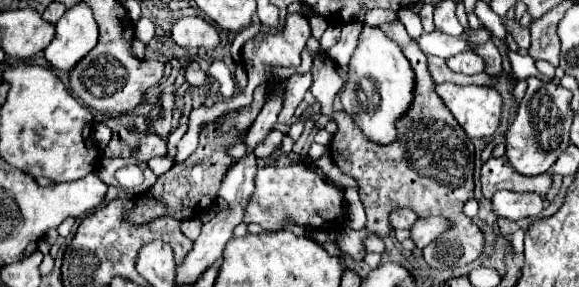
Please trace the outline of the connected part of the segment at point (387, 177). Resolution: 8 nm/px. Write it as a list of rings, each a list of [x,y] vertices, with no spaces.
[[[397,18],[394,23],[384,23],[382,31],[400,45],[404,57],[414,69],[414,101],[402,119],[398,119],[398,141],[394,141],[394,145],[374,145],[372,141],[366,141],[366,137],[362,137],[362,129],[354,125],[354,117],[350,117],[346,111],[332,113],[332,119],[338,123],[338,131],[330,147],[332,159],[342,173],[354,177],[360,183],[360,199],[368,217],[368,223],[362,231],[349,231],[347,226],[338,228],[336,243],[354,259],[362,259],[366,253],[362,241],[368,237],[368,233],[388,235],[390,211],[396,207],[406,207],[412,209],[418,217],[442,215],[452,221],[452,229],[442,233],[438,241],[424,249],[424,261],[436,269],[466,267],[484,253],[486,245],[480,227],[462,213],[464,203],[474,197],[474,145],[452,113],[446,109],[446,105],[442,105],[442,99],[434,93],[436,85],[430,77],[426,55],[406,33],[402,21]]]

